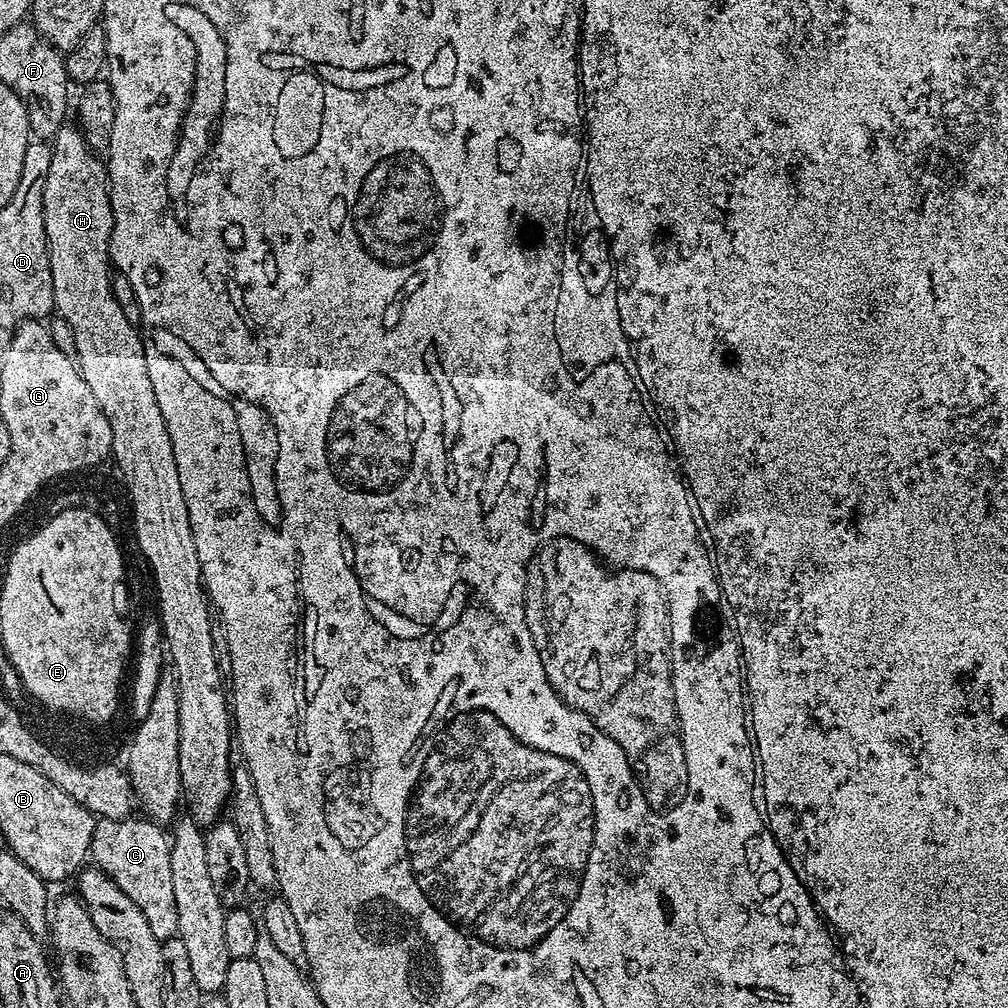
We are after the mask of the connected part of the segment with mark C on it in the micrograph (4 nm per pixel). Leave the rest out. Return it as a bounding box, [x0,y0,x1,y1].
[90,819,178,942]

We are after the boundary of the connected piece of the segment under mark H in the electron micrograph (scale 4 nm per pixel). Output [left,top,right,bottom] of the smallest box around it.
[44,126,234,826]

